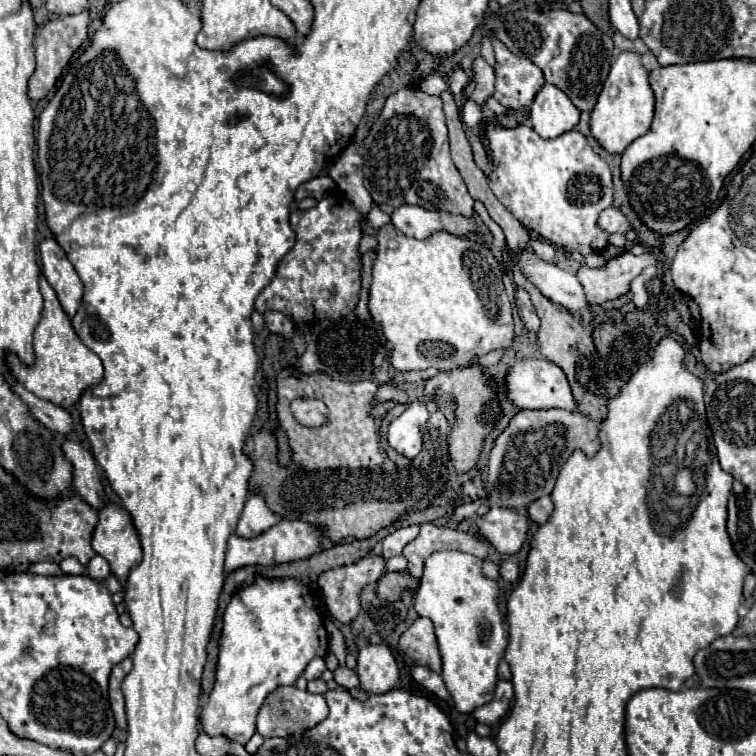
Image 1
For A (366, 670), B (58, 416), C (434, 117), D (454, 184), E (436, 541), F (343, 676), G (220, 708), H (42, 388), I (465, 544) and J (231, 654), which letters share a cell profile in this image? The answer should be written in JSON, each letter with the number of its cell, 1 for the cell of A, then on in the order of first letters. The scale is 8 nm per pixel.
{"A":1,"B":2,"C":3,"D":3,"E":4,"F":5,"G":6,"H":7,"I":4,"J":6}

